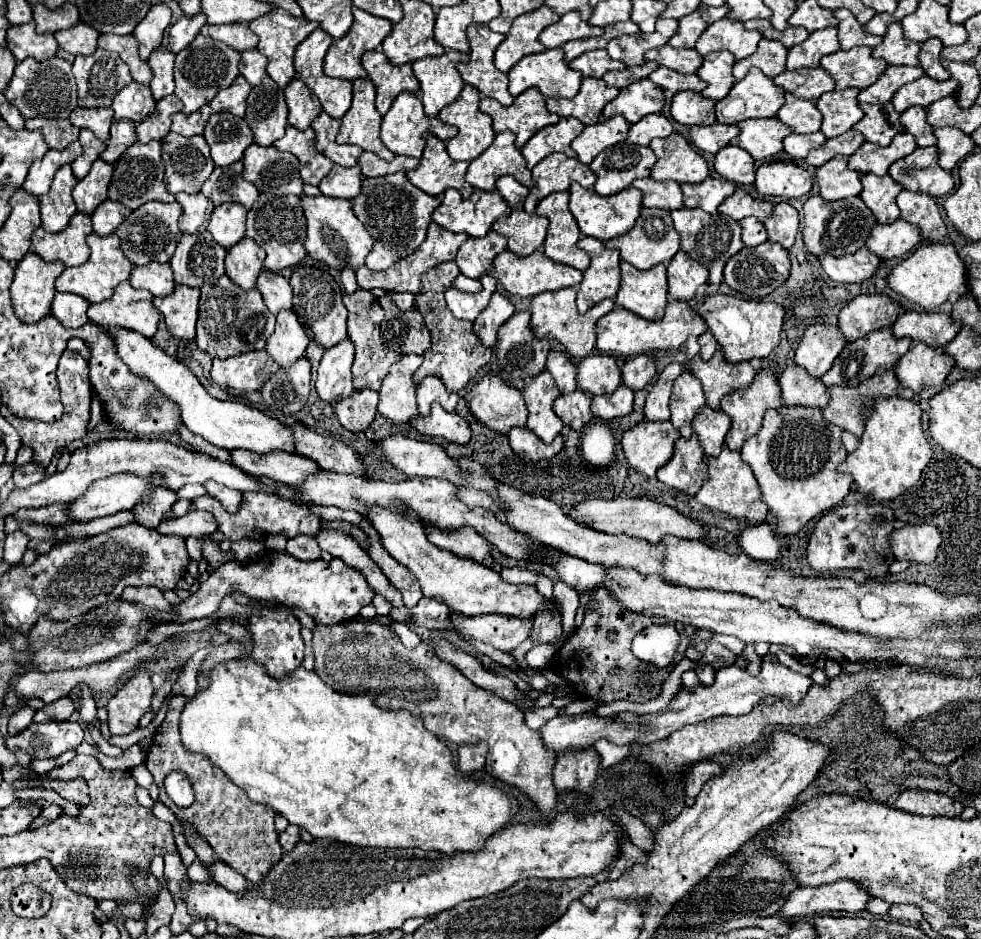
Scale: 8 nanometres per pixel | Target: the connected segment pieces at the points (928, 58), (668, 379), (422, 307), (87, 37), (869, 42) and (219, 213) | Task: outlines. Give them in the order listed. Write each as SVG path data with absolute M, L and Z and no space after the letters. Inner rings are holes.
M930 38L922 44L922 50L920 50L920 66L924 68L924 72L942 82L946 78L950 78L950 74L942 68L940 64L940 50L942 50L942 42L938 38Z
M676 362L664 368L658 382L646 396L646 406L644 406L646 420L670 420L670 410L668 410L670 388L680 374L682 374L682 366Z
M442 262L442 264L430 268L422 276L422 288L420 288L420 294L416 294L416 310L422 314L426 326L430 330L432 348L424 354L424 362L418 368L418 372L414 374L414 384L422 382L426 376L438 376L450 392L460 392L464 386L468 386L470 380L474 380L478 376L480 368L490 362L492 350L488 350L478 340L478 336L472 332L472 322L454 320L452 312L446 306L444 292L458 274L460 274L460 270L458 270L456 262Z
M76 24L68 30L56 32L54 38L58 42L58 46L70 54L92 54L96 50L96 40L98 40L98 32L86 24Z
M840 8L834 12L834 16L840 20L838 24L838 40L842 50L850 50L854 46L868 46L868 48L876 48L882 38L874 36L874 34L866 34L862 30L862 26L858 24L858 20L852 16L850 10Z
M222 204L216 206L208 224L208 232L222 248L232 248L244 238L246 208L242 204Z

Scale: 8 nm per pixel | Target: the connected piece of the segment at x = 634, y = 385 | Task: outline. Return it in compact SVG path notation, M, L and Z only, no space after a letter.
M640 354L622 364L622 382L632 390L642 390L656 376L656 360Z

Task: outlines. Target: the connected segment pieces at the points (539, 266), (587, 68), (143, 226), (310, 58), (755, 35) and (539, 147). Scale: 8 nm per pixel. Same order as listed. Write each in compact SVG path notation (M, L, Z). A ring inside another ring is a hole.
M504 250L502 254L498 254L494 258L494 268L496 268L498 280L506 288L506 292L516 294L516 296L524 296L524 298L532 298L532 296L542 294L542 292L556 292L556 290L566 288L566 286L578 286L582 282L580 270L546 258L542 250L536 250L534 254L530 254L526 258L520 258L514 252Z
M604 50L586 52L586 54L578 56L576 60L572 60L568 66L578 70L578 72L582 72L582 76L590 76L590 78L602 78L604 72L608 72L608 70L622 70L622 68L626 68L620 62L610 60Z
M148 202L134 210L116 230L116 236L120 238L120 248L124 256L134 264L134 266L144 266L150 260L154 262L168 262L176 250L178 240L182 238L182 232L178 228L178 218L182 214L182 208L178 202L164 204L164 202Z
M320 28L314 30L302 44L298 44L296 56L294 56L294 68L296 68L296 78L300 78L318 96L324 112L328 116L340 120L352 104L352 82L342 80L342 78L328 78L322 72L322 62L324 62L324 56L326 56L330 44L332 44L332 38L324 30L320 30Z
M722 18L704 30L696 42L696 50L700 56L714 50L728 50L736 60L742 60L756 52L760 38L762 34L758 30L746 30L740 22Z
M562 118L554 126L542 128L534 138L526 142L526 146L520 150L522 156L526 158L528 168L534 168L542 158L554 154L554 152L564 152L566 156L574 156L576 152L570 148L570 142L580 136L584 130L584 124L578 118Z

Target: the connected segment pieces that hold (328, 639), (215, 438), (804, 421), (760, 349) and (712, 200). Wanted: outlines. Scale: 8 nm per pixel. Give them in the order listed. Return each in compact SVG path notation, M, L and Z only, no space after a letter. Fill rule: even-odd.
M348 620L348 622L342 622L342 624L336 624L336 626L316 626L314 630L312 630L312 650L314 650L314 668L316 668L316 674L328 684L328 686L332 686L334 690L338 690L338 692L346 692L346 694L364 694L364 692L370 692L370 690L376 690L380 696L378 696L378 700L376 700L376 704L380 706L380 708L386 708L386 710L408 710L412 716L418 716L418 718L422 718L424 720L424 726L432 732L432 734L436 734L440 740L444 740L444 742L450 742L450 744L456 744L456 746L464 746L464 744L478 744L478 742L486 742L488 744L488 774L490 776L498 776L498 780L500 782L504 782L504 784L508 784L508 786L514 786L516 790L520 790L524 796L528 796L530 798L530 802L540 810L540 814L542 816L550 816L554 810L556 810L556 804L558 804L558 800L556 800L556 790L554 790L554 784L552 784L552 772L554 772L554 764L556 764L556 754L554 752L550 752L550 750L546 750L544 748L544 744L542 744L542 740L540 740L540 734L536 732L536 730L530 730L526 724L524 724L524 712L520 710L520 708L514 708L514 704L506 704L506 702L502 702L502 700L498 700L498 696L490 696L490 692L486 692L484 688L478 688L476 684L472 684L466 676L462 676L456 668L452 668L450 664L446 664L446 662L442 662L440 658L436 658L430 650L430 646L428 644L418 644L416 648L406 648L402 642L400 642L400 638L396 636L396 632L390 628L390 626L386 626L386 624L380 624L380 622L376 622L376 620Z
M108 328L106 332L110 334L112 342L116 344L116 352L120 360L130 368L130 372L134 372L134 376L138 378L146 378L148 382L156 386L156 390L162 396L172 400L180 408L180 418L186 424L186 428L202 436L206 442L218 448L226 448L226 450L242 448L242 450L250 450L256 454L270 454L276 450L294 452L292 434L278 420L266 416L264 412L252 406L246 406L240 402L218 400L210 396L184 362L168 356L164 350L154 346L148 338L142 338L138 332L126 330L126 328Z
M782 406L778 410L768 410L764 414L764 424L756 436L750 436L740 454L742 460L752 468L758 486L762 490L762 500L768 504L770 512L776 516L776 532L778 534L798 534L812 518L828 512L836 504L844 500L850 492L852 478L848 474L838 472L838 464L846 458L846 448L842 446L842 430L834 428L834 424L826 422L818 408L798 408L798 406Z
M712 294L706 296L698 308L698 314L708 324L708 330L722 346L726 360L732 364L748 362L754 358L766 358L780 342L782 322L784 322L784 308L778 304L764 304L764 302L748 302L736 296L726 294Z
M706 178L700 184L682 184L684 206L702 208L708 214L718 214L718 206L736 190L734 182L722 178Z

